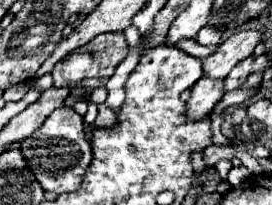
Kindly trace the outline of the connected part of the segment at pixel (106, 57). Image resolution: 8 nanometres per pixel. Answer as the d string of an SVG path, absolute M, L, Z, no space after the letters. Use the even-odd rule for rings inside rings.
M122 32L100 34L88 46L84 46L84 50L88 48L92 48L92 54L96 60L104 62L104 70L110 70L110 74L114 72L118 62L122 62L124 56L128 54L128 44Z

